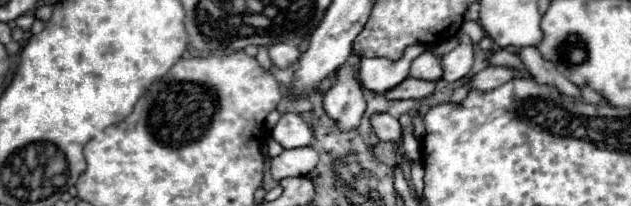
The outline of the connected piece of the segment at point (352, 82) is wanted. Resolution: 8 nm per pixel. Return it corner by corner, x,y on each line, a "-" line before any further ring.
352,54
352,56
346,60
346,64
338,68
338,72
336,72
336,84
324,94
324,100
322,100
324,112
326,112
326,114
336,122
336,126
338,126
340,130
344,130
344,132
358,128
360,118
362,118
364,110
366,110
366,102
364,102
364,96
362,96
362,86
358,84
358,70
354,68
354,64
358,64
358,60
360,60
360,56
354,56
354,54

